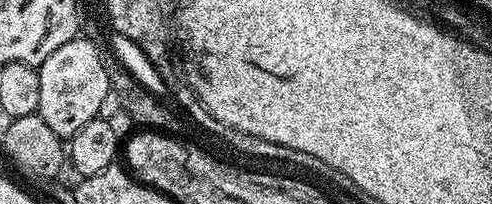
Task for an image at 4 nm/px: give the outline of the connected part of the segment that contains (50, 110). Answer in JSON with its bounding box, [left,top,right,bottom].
[38,36,110,140]

